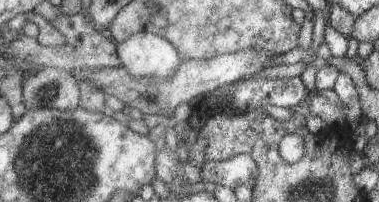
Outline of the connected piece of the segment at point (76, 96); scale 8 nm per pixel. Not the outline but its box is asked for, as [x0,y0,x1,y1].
[23,68,81,111]

